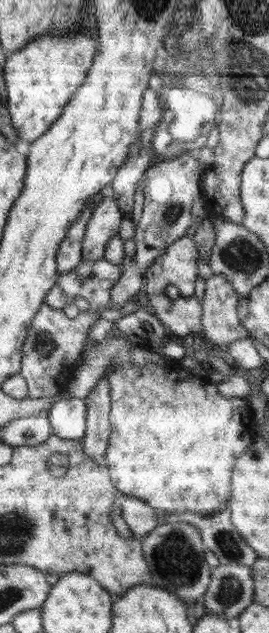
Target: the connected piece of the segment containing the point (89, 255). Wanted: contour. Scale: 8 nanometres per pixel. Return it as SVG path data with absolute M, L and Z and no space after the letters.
M110 194L97 202L86 221L81 258L92 262L104 259L106 244L118 235L120 222L122 212Z

